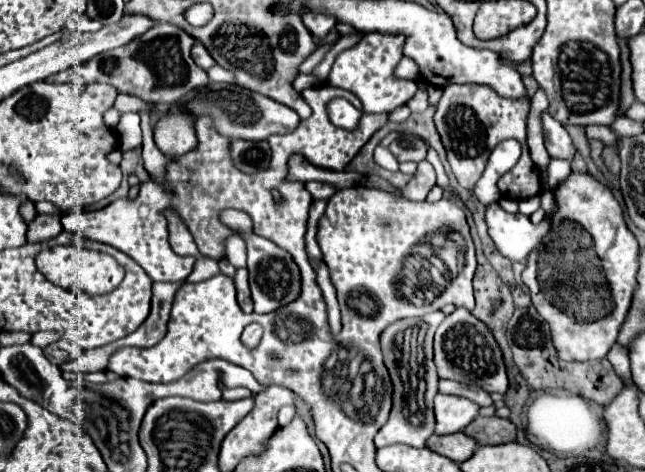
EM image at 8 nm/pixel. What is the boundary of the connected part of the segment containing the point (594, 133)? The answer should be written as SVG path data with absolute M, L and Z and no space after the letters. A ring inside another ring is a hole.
M589 125L589 127L585 127L585 133L587 133L589 139L591 139L591 137L601 139L605 145L613 145L613 143L617 141L615 133L613 133L609 127L603 127L603 125Z

